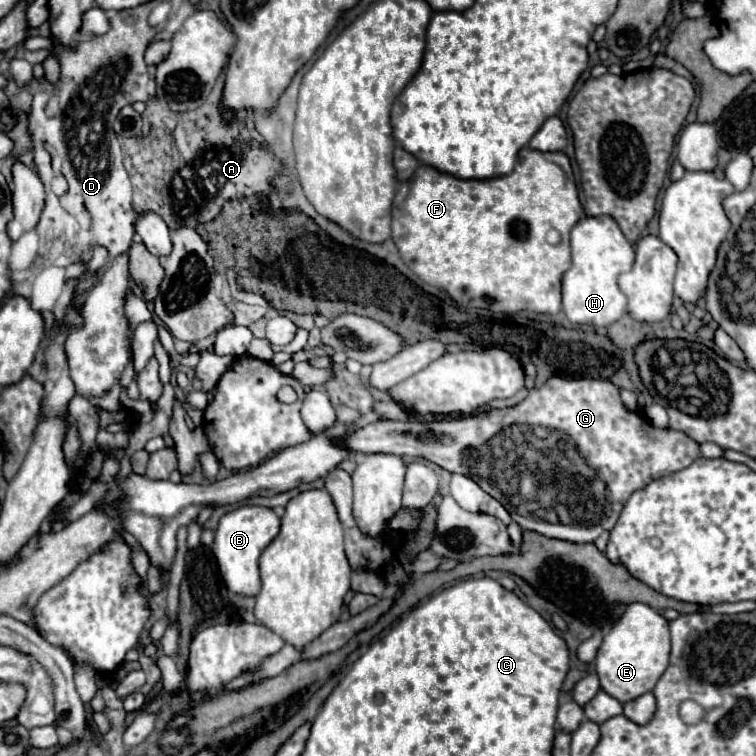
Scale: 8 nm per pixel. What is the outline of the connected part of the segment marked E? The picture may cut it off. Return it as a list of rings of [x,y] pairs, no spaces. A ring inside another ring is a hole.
[[[631,604],[597,650],[595,672],[601,688],[621,704],[643,696],[643,692],[651,692],[669,664],[669,646],[669,622],[647,604]]]

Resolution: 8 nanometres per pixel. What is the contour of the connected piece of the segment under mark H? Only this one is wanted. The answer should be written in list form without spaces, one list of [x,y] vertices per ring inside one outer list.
[[[585,216],[571,230],[573,264],[563,276],[563,312],[575,324],[609,326],[625,314],[627,298],[617,286],[617,276],[633,268],[635,248],[611,216]]]

